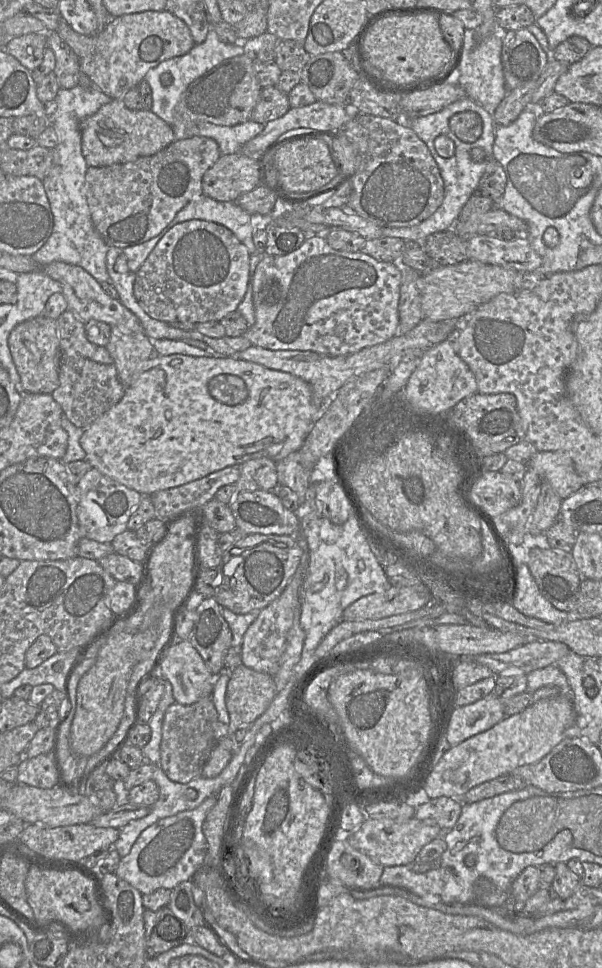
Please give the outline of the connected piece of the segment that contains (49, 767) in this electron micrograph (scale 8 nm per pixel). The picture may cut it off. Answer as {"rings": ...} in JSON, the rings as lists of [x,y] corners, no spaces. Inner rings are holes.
{"rings":[[[50,753],[23,759],[18,768],[16,783],[49,789],[57,786],[55,766]]]}

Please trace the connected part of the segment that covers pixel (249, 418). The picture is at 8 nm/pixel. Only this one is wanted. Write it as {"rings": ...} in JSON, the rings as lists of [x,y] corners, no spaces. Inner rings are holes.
{"rings":[[[153,352],[151,358],[139,364],[133,374],[132,383],[125,389],[122,399],[86,428],[80,438],[80,445],[86,454],[85,460],[93,468],[141,495],[152,495],[161,490],[178,487],[228,466],[241,465],[250,459],[267,457],[277,464],[289,454],[300,450],[315,422],[323,416],[321,407],[313,403],[310,385],[290,373],[268,369],[236,357],[209,358],[183,354],[155,356],[155,353]]]}

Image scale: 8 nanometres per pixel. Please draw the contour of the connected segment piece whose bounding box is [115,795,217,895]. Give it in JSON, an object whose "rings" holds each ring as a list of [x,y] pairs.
{"rings":[[[217,795],[210,796],[196,809],[179,812],[146,828],[130,853],[120,859],[115,874],[143,895],[159,888],[172,890],[178,884],[191,880],[197,871],[207,868],[208,843],[203,823],[216,803]]]}

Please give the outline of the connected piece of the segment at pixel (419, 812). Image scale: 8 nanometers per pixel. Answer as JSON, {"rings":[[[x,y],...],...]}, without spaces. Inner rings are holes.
{"rings":[[[450,797],[431,799],[416,809],[415,818],[419,820],[433,819],[442,831],[451,830],[457,823],[462,812],[462,801]]]}

